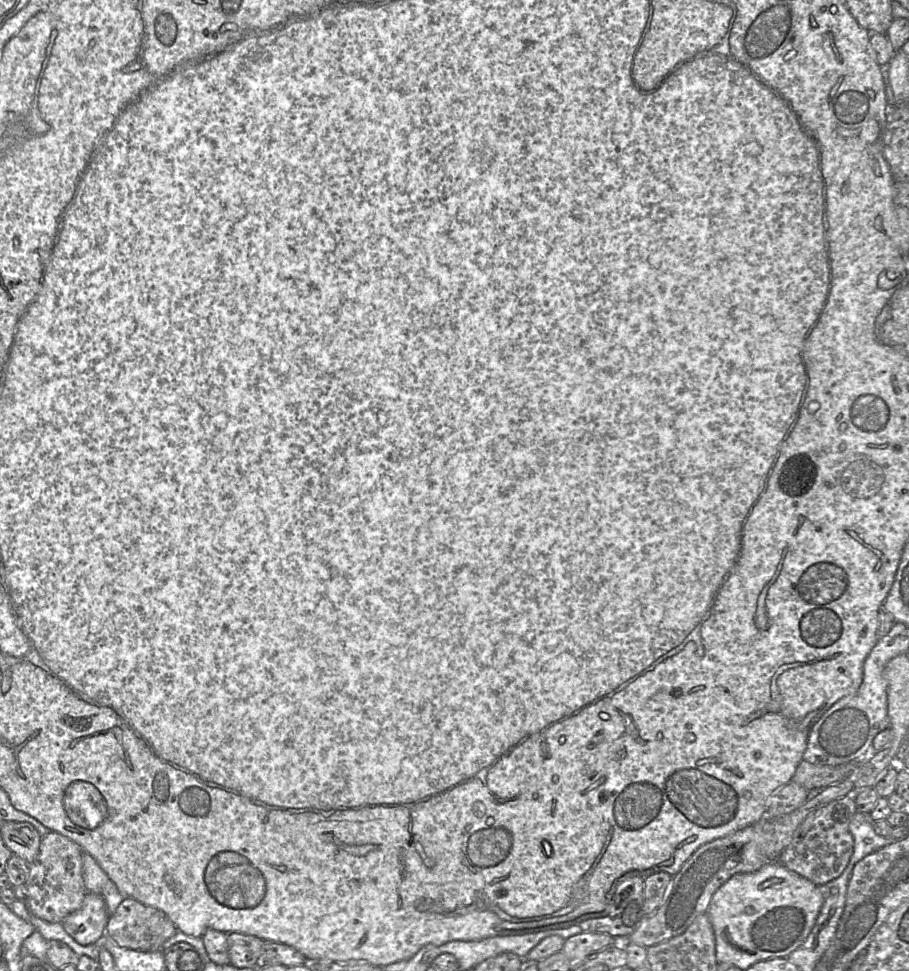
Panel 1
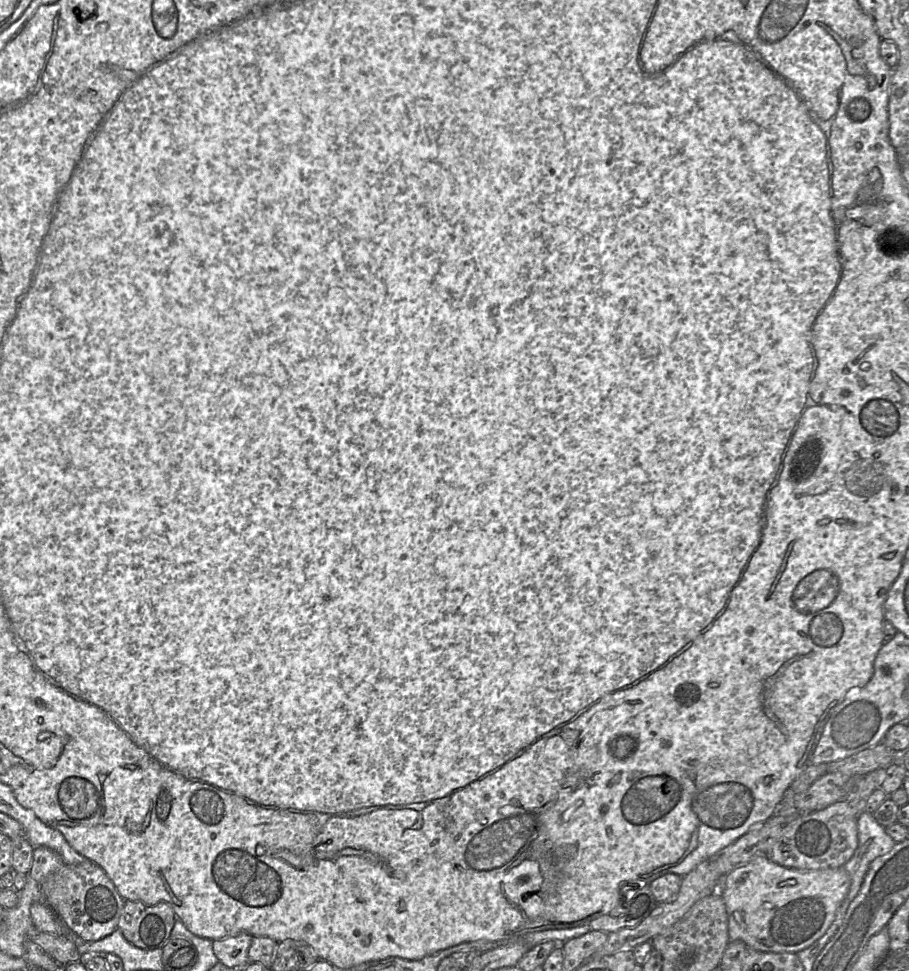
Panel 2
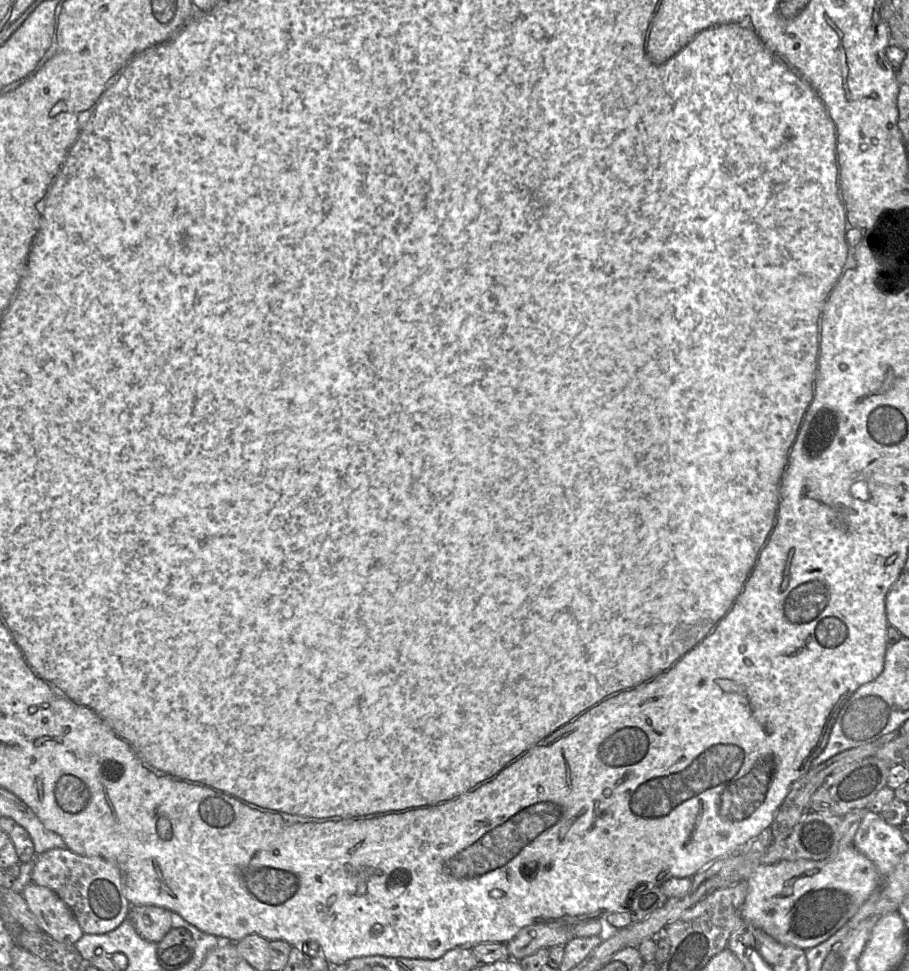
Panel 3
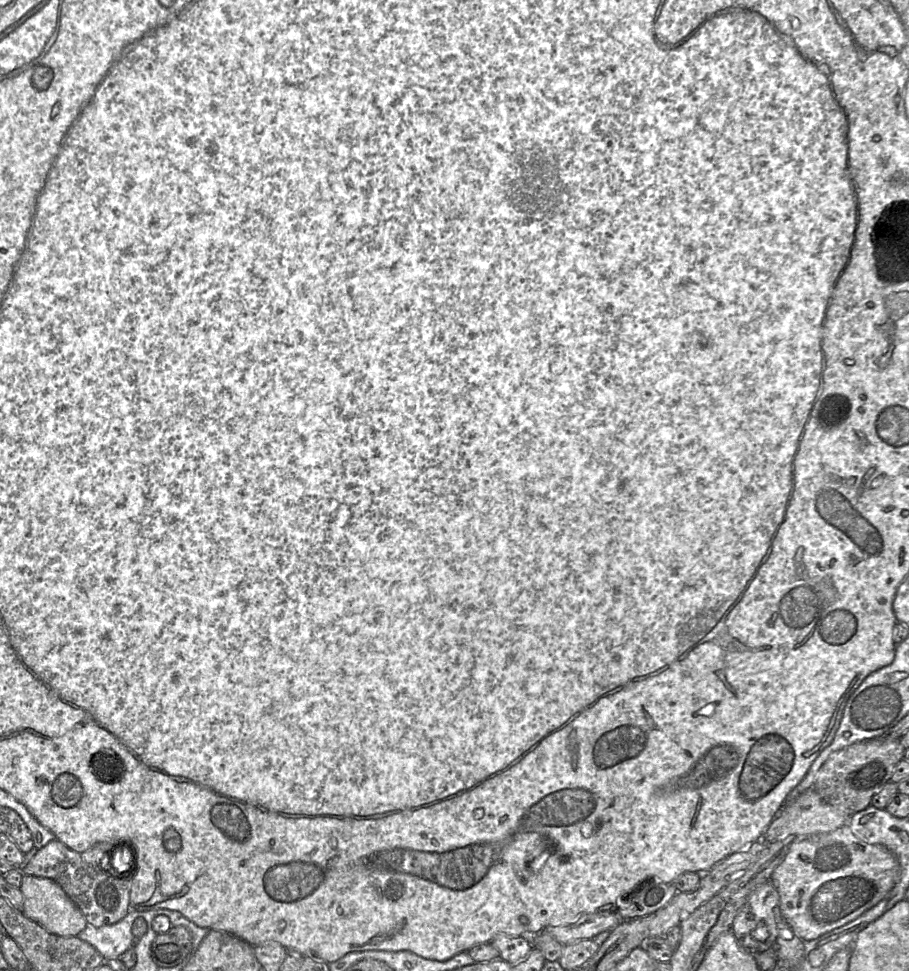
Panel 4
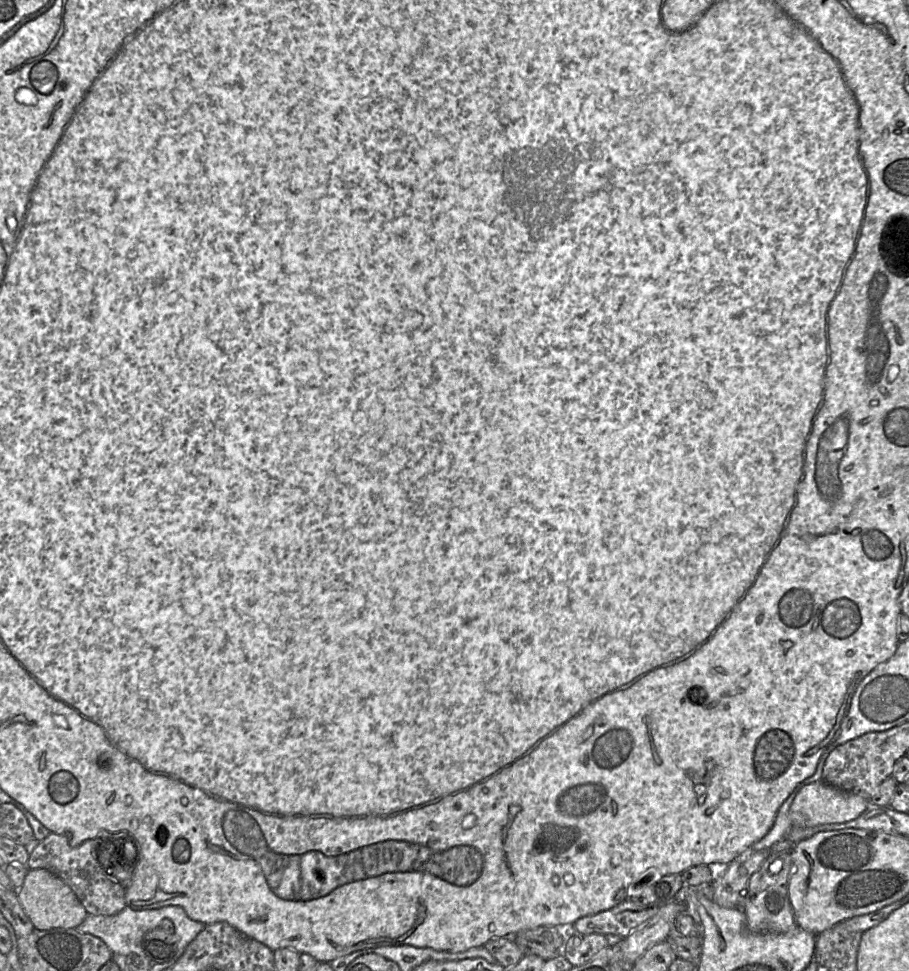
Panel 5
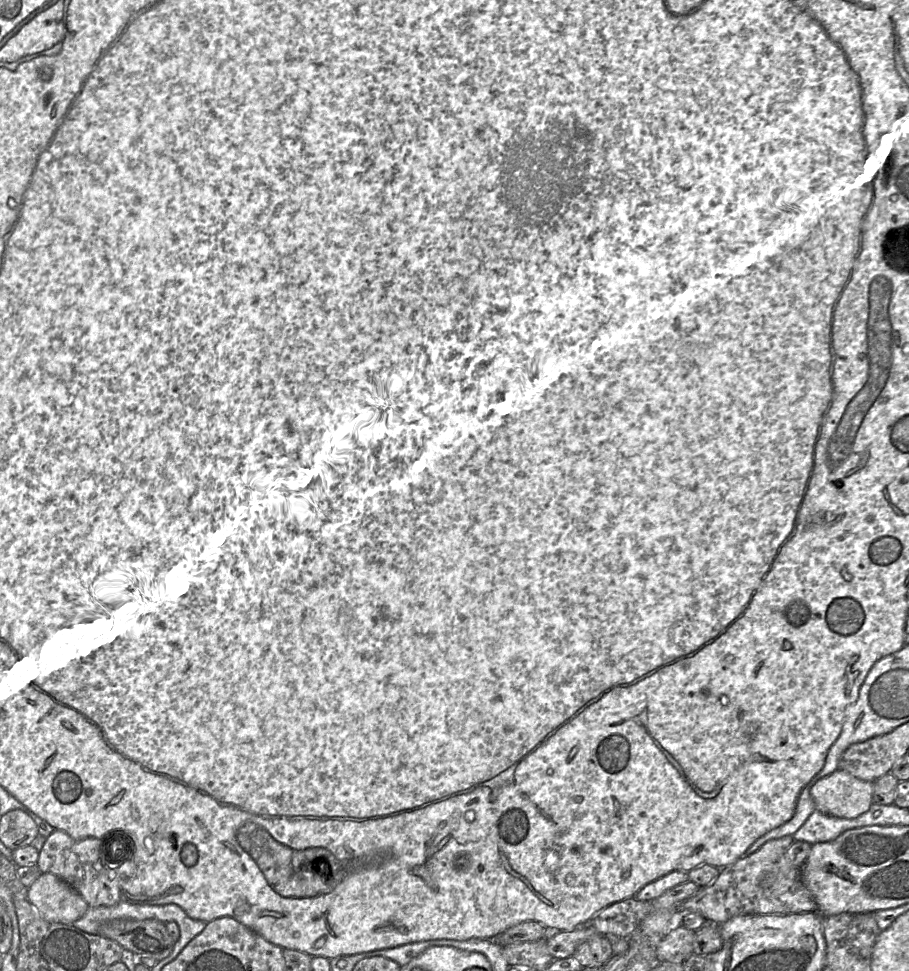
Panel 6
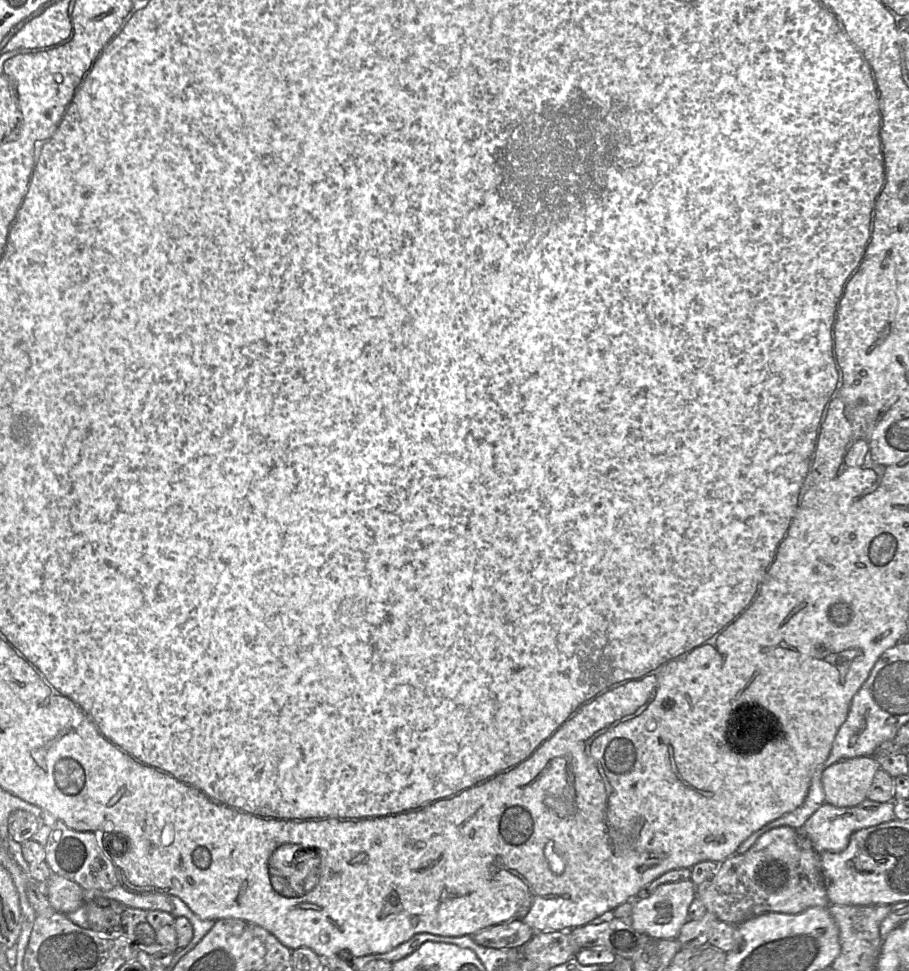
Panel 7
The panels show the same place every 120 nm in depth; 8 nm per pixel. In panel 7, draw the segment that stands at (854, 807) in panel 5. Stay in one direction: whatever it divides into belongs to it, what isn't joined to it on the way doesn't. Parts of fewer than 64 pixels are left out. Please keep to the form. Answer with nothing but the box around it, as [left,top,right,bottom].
[821,756,880,807]

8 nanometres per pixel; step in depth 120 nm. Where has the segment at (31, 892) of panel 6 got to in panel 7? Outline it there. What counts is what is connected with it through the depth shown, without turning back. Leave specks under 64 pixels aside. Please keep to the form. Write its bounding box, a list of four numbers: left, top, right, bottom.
[46,873,84,914]

